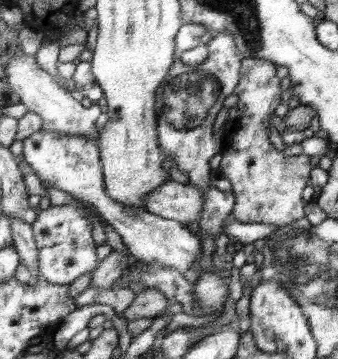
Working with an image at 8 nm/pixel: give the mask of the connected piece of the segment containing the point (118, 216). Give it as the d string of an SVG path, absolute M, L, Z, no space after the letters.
M40 129L22 142L23 153L21 156L36 172L38 178L48 184L58 184L64 193L72 196L75 200L82 204L87 203L88 207L94 206L92 209L95 209L104 219L104 223L109 223L115 229L128 252L138 262L166 264L166 266L180 270L184 275L184 272L191 267L192 262L199 261L201 242L198 235L194 235L189 228L143 209L127 207L118 201L113 201L105 187L100 148L98 148L96 139L62 135L56 131Z

